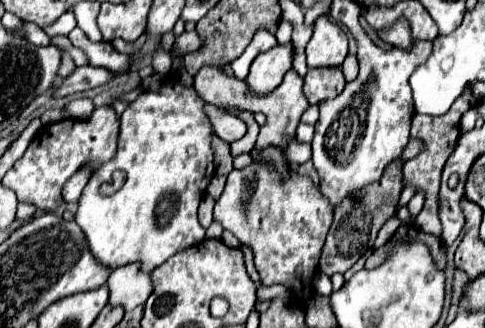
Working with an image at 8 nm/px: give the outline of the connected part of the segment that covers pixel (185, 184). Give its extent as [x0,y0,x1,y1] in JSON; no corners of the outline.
[75,80,213,274]

